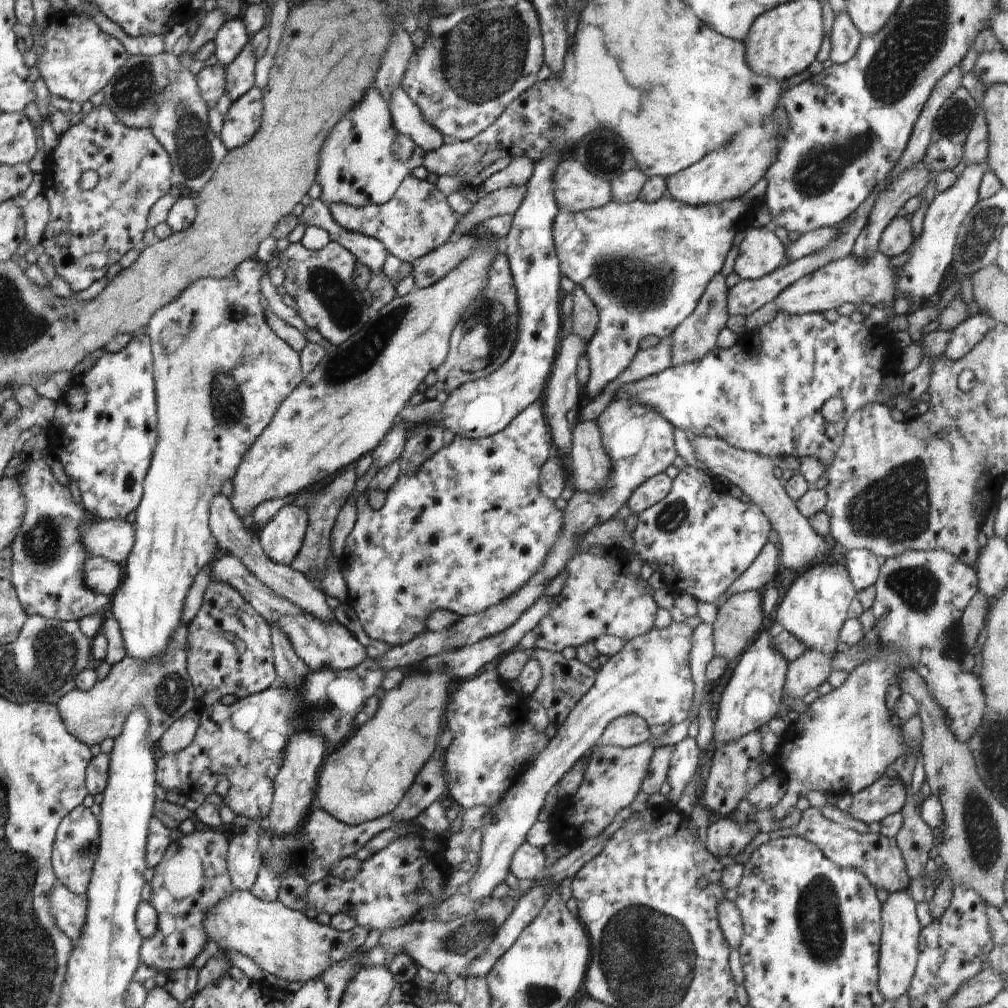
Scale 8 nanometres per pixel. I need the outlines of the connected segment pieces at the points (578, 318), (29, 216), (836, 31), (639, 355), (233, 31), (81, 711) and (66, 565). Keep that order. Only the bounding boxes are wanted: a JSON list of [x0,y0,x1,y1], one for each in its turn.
[[571,286,599,343],[21,193,50,265],[830,10,861,64],[622,336,671,383],[213,16,249,67],[58,562,213,747],[8,459,108,621]]

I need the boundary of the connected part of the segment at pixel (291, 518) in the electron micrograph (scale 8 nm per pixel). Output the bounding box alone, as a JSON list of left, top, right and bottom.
[258,505,309,564]

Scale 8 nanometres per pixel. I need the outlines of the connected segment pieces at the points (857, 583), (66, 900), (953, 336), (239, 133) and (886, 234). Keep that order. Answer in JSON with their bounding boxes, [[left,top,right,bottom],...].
[[846,549,882,590],[50,884,87,946],[942,312,995,361],[218,86,262,151],[879,217,915,259]]

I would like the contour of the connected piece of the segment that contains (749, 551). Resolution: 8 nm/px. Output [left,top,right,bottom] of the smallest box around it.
[625,465,772,604]

